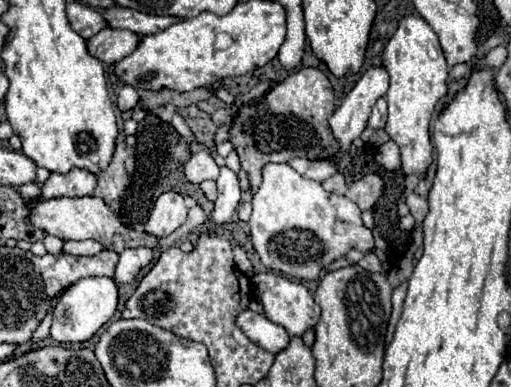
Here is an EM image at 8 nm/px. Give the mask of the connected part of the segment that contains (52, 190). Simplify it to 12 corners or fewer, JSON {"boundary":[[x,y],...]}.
{"boundary":[[71,168],[51,172],[43,198],[89,196],[97,186],[93,172]]}

